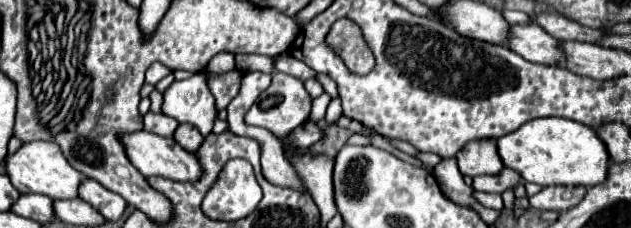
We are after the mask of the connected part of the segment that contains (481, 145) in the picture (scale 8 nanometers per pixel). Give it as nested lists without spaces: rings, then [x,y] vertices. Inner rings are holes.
[[[473,140],[457,152],[457,162],[461,174],[471,178],[479,174],[499,174],[499,168],[503,168],[495,140]]]

